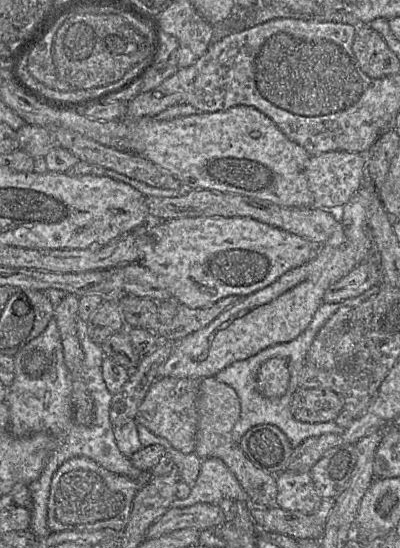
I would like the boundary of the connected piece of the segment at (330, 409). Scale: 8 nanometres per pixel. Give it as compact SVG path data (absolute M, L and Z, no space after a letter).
M297 388L293 393L290 411L293 417L305 423L334 421L344 409L342 398L328 388Z

